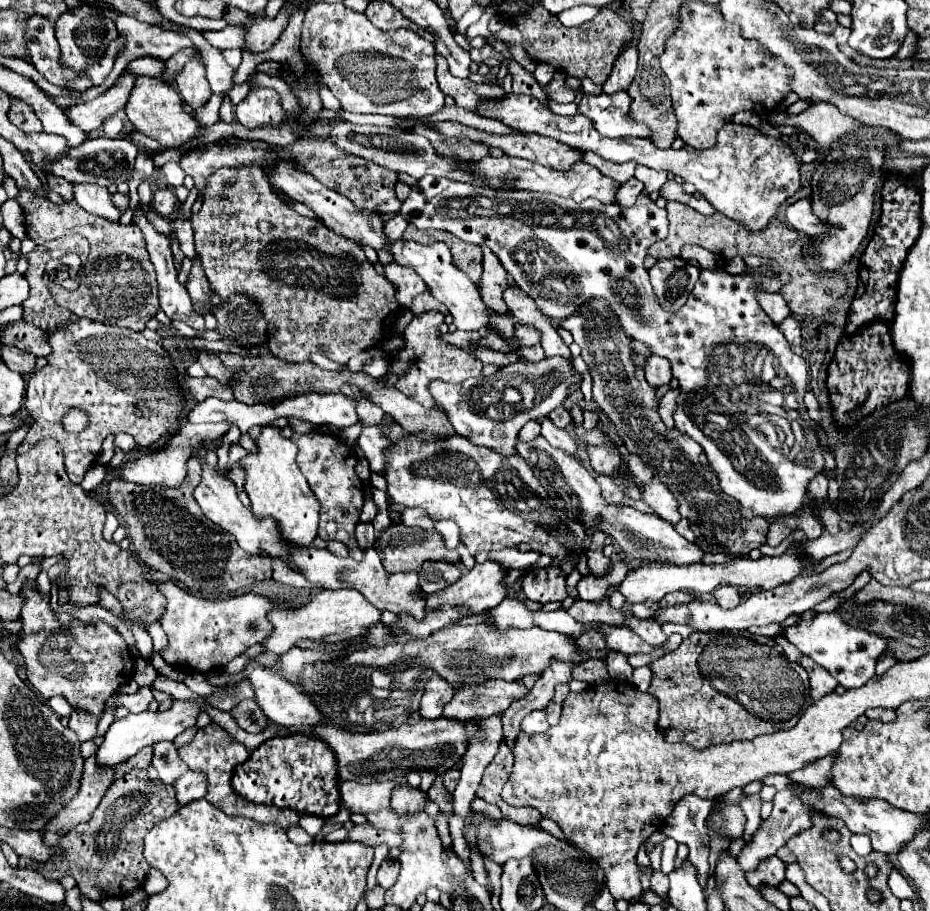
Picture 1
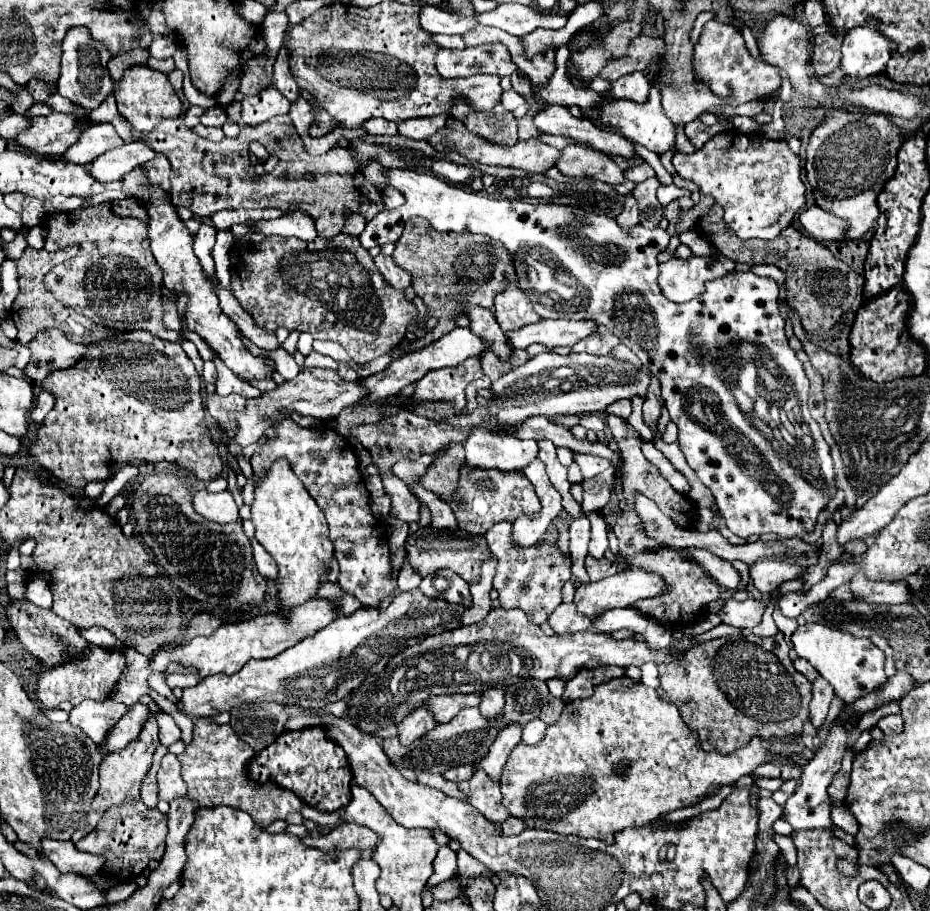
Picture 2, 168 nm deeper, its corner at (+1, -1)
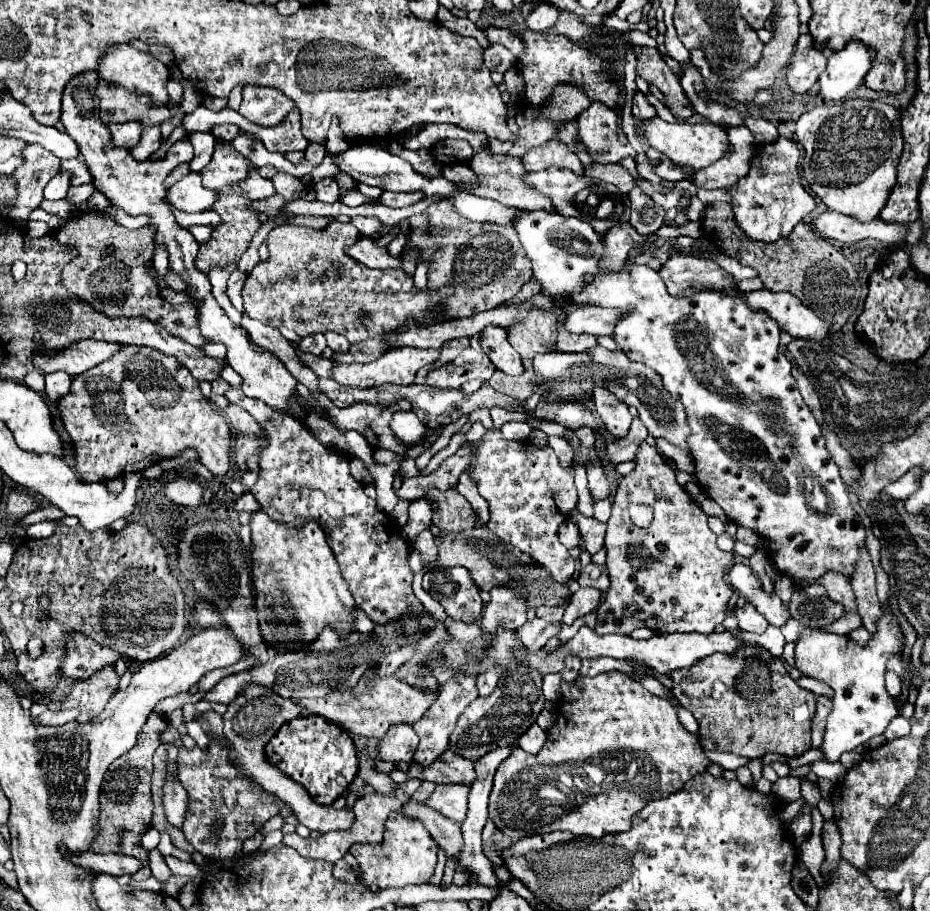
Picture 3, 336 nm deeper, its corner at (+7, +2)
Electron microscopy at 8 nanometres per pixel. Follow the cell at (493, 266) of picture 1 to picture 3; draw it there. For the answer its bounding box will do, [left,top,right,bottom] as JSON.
[507,309,557,375]

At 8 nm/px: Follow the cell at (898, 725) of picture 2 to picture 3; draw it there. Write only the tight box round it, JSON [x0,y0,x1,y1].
[885,715,911,741]

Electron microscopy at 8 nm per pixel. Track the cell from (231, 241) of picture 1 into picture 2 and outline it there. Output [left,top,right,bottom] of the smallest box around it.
[229,234,417,364]

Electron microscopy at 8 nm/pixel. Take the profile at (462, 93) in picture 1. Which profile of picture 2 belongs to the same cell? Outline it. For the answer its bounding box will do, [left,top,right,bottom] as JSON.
[451,100,517,146]

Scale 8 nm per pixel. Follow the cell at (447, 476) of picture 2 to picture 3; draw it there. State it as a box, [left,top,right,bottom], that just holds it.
[427,487,477,531]

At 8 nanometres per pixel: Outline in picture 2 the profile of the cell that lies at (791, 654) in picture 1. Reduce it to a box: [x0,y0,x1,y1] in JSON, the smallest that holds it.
[793,658,819,682]

